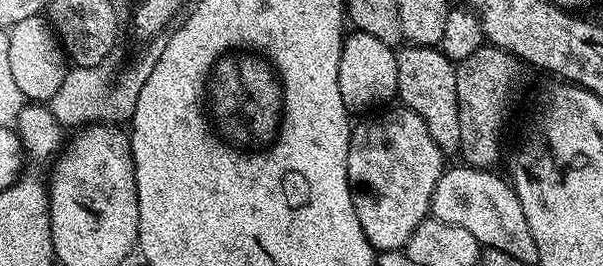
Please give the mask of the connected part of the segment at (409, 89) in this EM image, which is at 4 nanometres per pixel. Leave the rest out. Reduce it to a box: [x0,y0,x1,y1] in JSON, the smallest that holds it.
[396,44,460,154]

